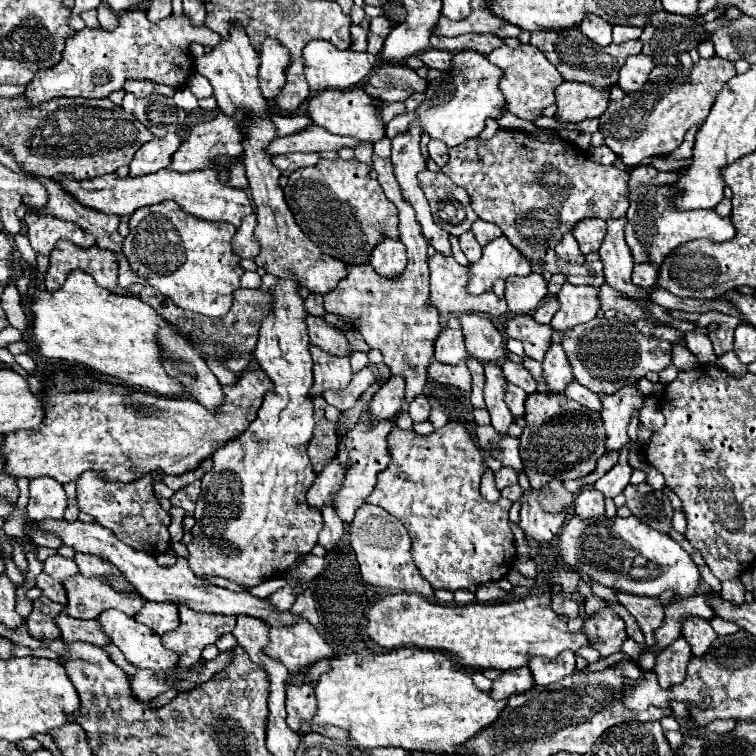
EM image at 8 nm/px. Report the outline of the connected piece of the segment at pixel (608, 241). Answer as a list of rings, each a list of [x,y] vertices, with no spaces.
[[[610,219],[608,233],[606,233],[604,243],[598,253],[604,263],[606,283],[610,287],[614,287],[616,291],[628,293],[640,301],[642,289],[634,287],[630,281],[634,259],[632,259],[632,253],[628,251],[628,245],[624,241],[624,227],[626,227],[626,219]]]

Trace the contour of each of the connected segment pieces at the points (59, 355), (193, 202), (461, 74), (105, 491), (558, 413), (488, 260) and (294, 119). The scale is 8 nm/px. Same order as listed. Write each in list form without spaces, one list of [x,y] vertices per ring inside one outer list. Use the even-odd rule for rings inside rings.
[[[76,269],[70,271],[58,291],[36,291],[30,309],[34,315],[32,341],[38,357],[72,361],[150,393],[168,397],[184,395],[184,387],[168,377],[160,361],[156,331],[166,321],[138,297],[114,295],[108,289],[98,287],[88,273]]]
[[[160,169],[152,175],[142,175],[142,177],[118,177],[116,173],[104,175],[100,179],[72,179],[72,175],[56,175],[56,181],[64,187],[68,195],[72,195],[80,205],[88,209],[96,209],[102,213],[114,213],[114,215],[132,215],[136,209],[162,203],[162,201],[176,201],[180,203],[182,211],[196,215],[200,219],[210,219],[210,221],[226,221],[232,223],[234,227],[240,225],[244,215],[250,215],[254,211],[252,201],[248,199],[246,191],[234,189],[230,185],[220,185],[218,175],[214,169],[204,169],[204,171],[188,171],[188,173],[176,173],[172,169]]]
[[[460,51],[454,55],[452,67],[432,79],[426,89],[424,103],[416,109],[416,121],[432,139],[440,139],[450,147],[478,137],[488,119],[500,119],[506,113],[506,99],[498,87],[502,71],[492,65],[482,53]]]
[[[86,471],[76,481],[76,499],[80,511],[94,517],[96,523],[110,529],[120,541],[136,551],[146,551],[152,555],[166,553],[170,549],[170,515],[164,511],[154,495],[154,477],[144,475],[132,483],[104,483],[96,471]],[[132,519],[132,521],[126,521]]]
[[[532,393],[526,399],[526,427],[520,435],[520,457],[530,487],[538,489],[552,479],[580,479],[596,469],[596,461],[604,455],[604,425],[600,413],[582,407],[566,395]]]
[[[502,235],[484,247],[482,259],[470,265],[468,293],[480,295],[492,289],[496,279],[506,279],[510,275],[528,275],[528,259]]]
[[[272,113],[272,123],[276,123],[276,135],[292,135],[296,131],[304,131],[304,127],[312,127],[310,115],[278,115]]]

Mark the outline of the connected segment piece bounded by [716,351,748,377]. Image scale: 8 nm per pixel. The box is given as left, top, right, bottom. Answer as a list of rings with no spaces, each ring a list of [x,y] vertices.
[[[730,351],[730,353],[722,355],[722,357],[718,357],[716,365],[718,365],[720,369],[728,371],[732,377],[740,377],[740,375],[748,373],[748,367],[746,367],[744,363],[740,363],[740,359],[736,357],[736,353],[734,353],[734,351]]]

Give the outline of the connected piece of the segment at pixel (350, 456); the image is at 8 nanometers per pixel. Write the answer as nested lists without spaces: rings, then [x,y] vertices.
[[[368,409],[362,413],[356,427],[340,439],[340,455],[338,457],[342,459],[342,463],[348,465],[348,469],[346,469],[344,483],[342,483],[340,491],[336,493],[336,511],[344,523],[350,523],[354,519],[356,509],[360,505],[364,505],[364,499],[372,493],[372,489],[376,485],[376,475],[380,471],[384,471],[384,467],[388,467],[388,461],[390,461],[386,437],[392,431],[392,423],[390,421],[378,421],[378,423],[374,423],[374,427],[368,427],[364,423],[364,419],[368,419]]]

